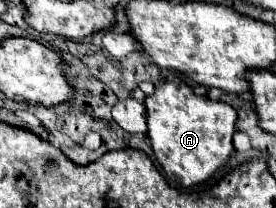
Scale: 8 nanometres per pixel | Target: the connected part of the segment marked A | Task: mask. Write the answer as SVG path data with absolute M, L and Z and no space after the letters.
M181 78L163 80L155 92L145 98L147 108L147 136L157 162L163 166L167 178L183 188L205 182L231 156L233 132L237 112L225 102L213 102L207 96L197 96Z

